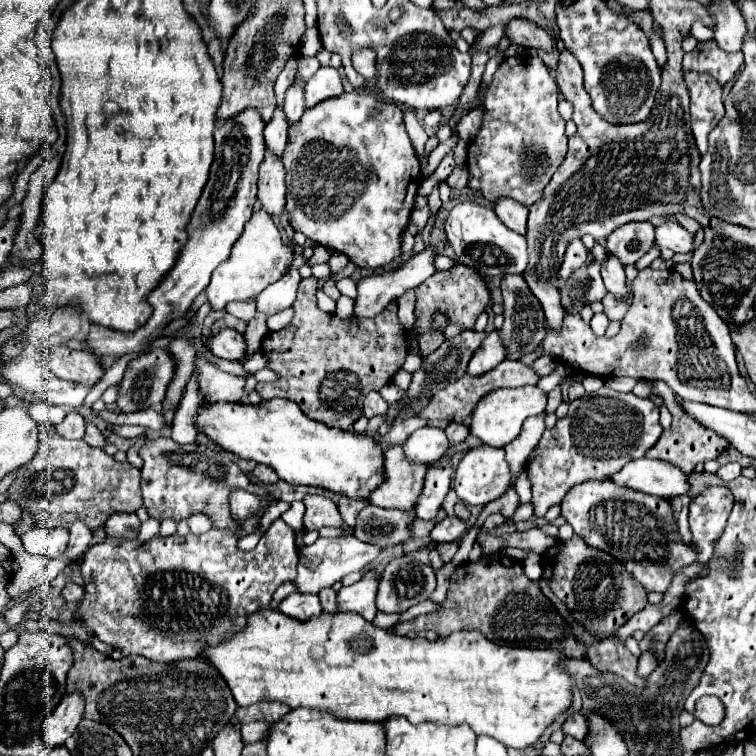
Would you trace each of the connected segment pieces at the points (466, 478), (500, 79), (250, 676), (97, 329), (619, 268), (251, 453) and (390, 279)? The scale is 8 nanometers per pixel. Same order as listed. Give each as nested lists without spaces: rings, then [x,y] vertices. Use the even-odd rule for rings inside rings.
[[[488,446],[470,448],[464,454],[464,458],[460,460],[460,464],[454,472],[454,480],[452,480],[452,488],[456,490],[458,498],[464,504],[474,504],[474,506],[484,506],[486,502],[502,496],[508,486],[510,486],[510,470],[508,470],[508,462],[504,458],[504,450],[488,448]]]
[[[512,56],[506,58],[494,74],[490,90],[484,98],[484,120],[476,138],[470,140],[468,148],[468,168],[470,182],[468,186],[482,190],[482,196],[488,202],[508,196],[518,200],[524,206],[532,206],[540,200],[542,190],[548,186],[552,174],[562,164],[568,148],[568,138],[564,134],[564,118],[558,114],[558,84],[552,78],[548,66],[540,58],[532,56]]]
[[[258,610],[250,616],[246,616],[246,624],[242,630],[234,632],[230,638],[222,640],[216,646],[204,646],[200,658],[204,658],[208,664],[212,664],[212,668],[216,668],[216,672],[224,678],[224,682],[228,684],[234,700],[238,706],[250,706],[262,700],[268,702],[282,702],[288,704],[290,708],[312,708],[312,710],[326,710],[334,716],[338,716],[340,720],[386,720],[388,716],[406,716],[412,724],[420,724],[420,722],[436,722],[436,724],[468,724],[476,734],[486,734],[496,738],[498,742],[502,742],[504,746],[510,748],[526,748],[532,742],[538,740],[538,736],[544,732],[546,726],[550,726],[550,722],[562,714],[570,704],[572,704],[572,680],[568,674],[564,674],[558,668],[558,660],[564,658],[562,652],[558,650],[534,650],[534,648],[520,648],[520,646],[500,646],[494,644],[490,640],[484,638],[484,634],[480,632],[454,632],[448,638],[438,638],[434,642],[426,640],[426,638],[408,638],[408,636],[398,636],[398,634],[390,634],[384,628],[374,626],[372,622],[360,618],[356,612],[336,612],[336,614],[328,614],[322,612],[318,616],[312,616],[312,620],[296,620],[290,618],[278,610]]]
[[[246,108],[236,118],[228,118],[224,126],[218,126],[214,130],[214,162],[210,168],[210,178],[192,212],[188,224],[188,240],[180,248],[174,268],[146,296],[148,304],[154,308],[152,316],[144,326],[134,332],[120,332],[104,328],[100,324],[90,324],[90,332],[82,340],[82,346],[90,354],[94,354],[102,366],[106,364],[106,358],[116,360],[132,352],[140,354],[148,350],[148,346],[162,336],[164,328],[172,320],[186,316],[194,298],[208,286],[212,272],[230,256],[234,242],[240,238],[242,228],[254,210],[258,168],[264,160],[264,128],[266,122],[262,120],[260,112],[254,108]]]
[[[612,254],[602,262],[602,280],[604,280],[604,286],[606,286],[608,292],[612,292],[616,296],[624,296],[626,294],[624,266]]]
[[[270,398],[262,400],[260,404],[246,404],[246,402],[202,402],[194,416],[194,426],[200,434],[204,434],[210,442],[218,444],[220,448],[236,454],[244,460],[254,460],[266,464],[276,470],[276,474],[290,482],[290,484],[308,484],[328,488],[350,498],[368,498],[370,492],[380,486],[384,480],[384,460],[382,448],[374,444],[372,436],[362,436],[356,432],[344,432],[338,428],[328,428],[316,420],[308,420],[304,412],[300,412],[298,404],[284,398]]]
[[[424,248],[420,254],[408,258],[400,268],[394,268],[394,270],[382,272],[382,274],[364,276],[362,280],[358,280],[358,284],[356,284],[358,296],[354,300],[354,316],[356,318],[374,318],[374,316],[378,316],[388,306],[388,302],[400,298],[408,288],[416,288],[418,284],[422,284],[428,276],[432,276],[436,272],[434,256],[436,256],[434,250]]]

